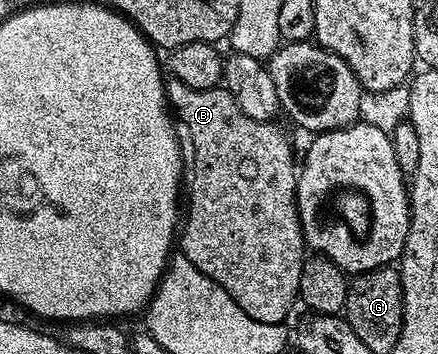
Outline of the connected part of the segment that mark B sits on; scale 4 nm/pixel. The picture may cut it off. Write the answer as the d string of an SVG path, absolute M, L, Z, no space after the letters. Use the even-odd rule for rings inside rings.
M170 79L167 84L167 103L175 117L177 138L181 141L183 188L187 193L187 200L189 196L189 221L186 224L184 221L183 231L179 236L180 251L199 271L207 274L207 278L211 278L219 286L223 286L223 290L227 290L227 294L231 294L231 298L235 298L235 306L239 306L239 310L243 310L243 314L255 318L255 322L285 324L288 321L289 311L293 308L293 303L296 305L299 300L299 278L307 259L307 245L297 209L297 177L299 172L295 164L293 168L293 148L289 145L288 138L281 133L280 123L247 118L247 114L243 114L243 110L239 110L237 99L234 98L233 93L226 90L224 86L195 90L183 82Z

